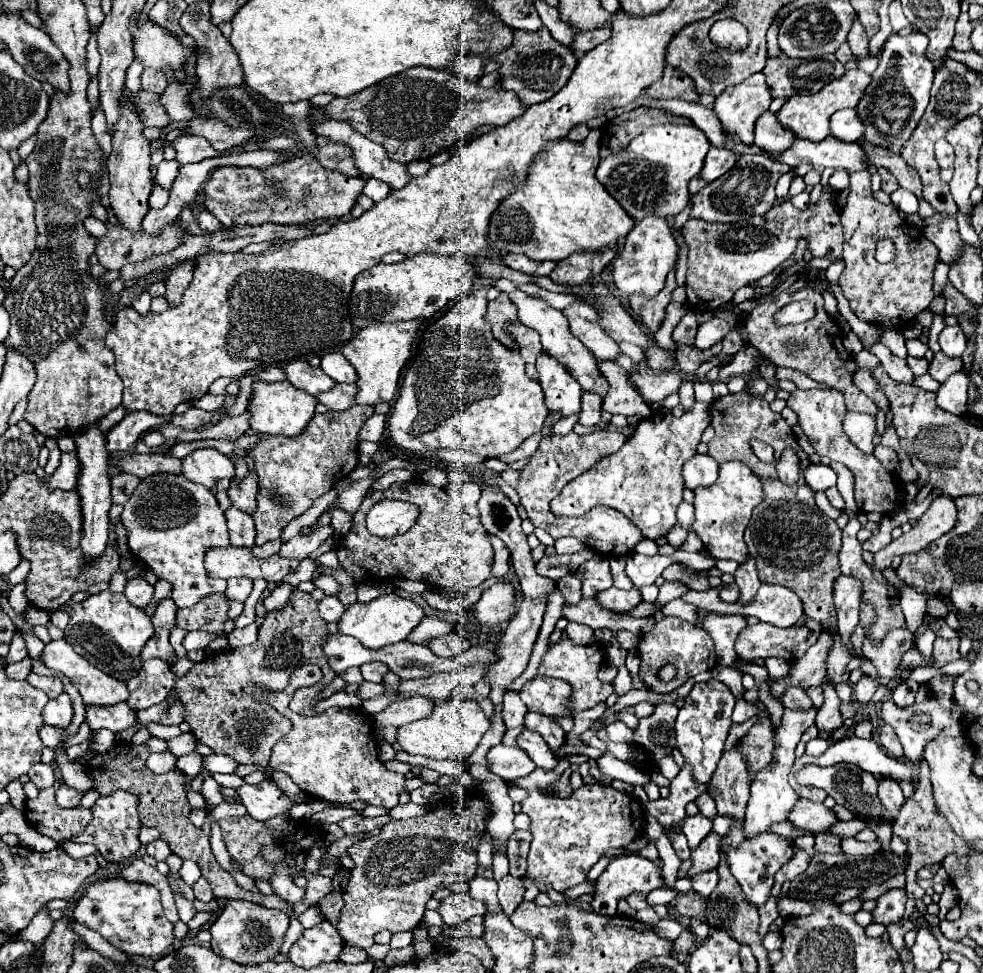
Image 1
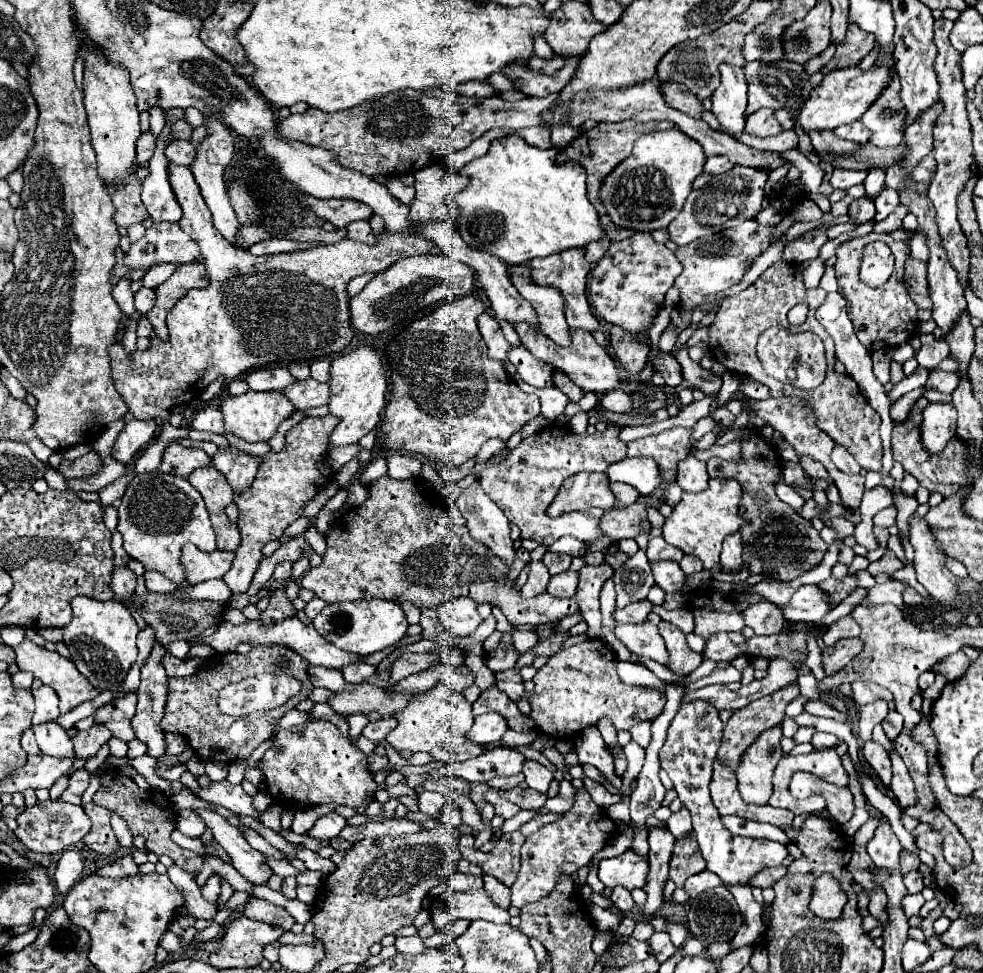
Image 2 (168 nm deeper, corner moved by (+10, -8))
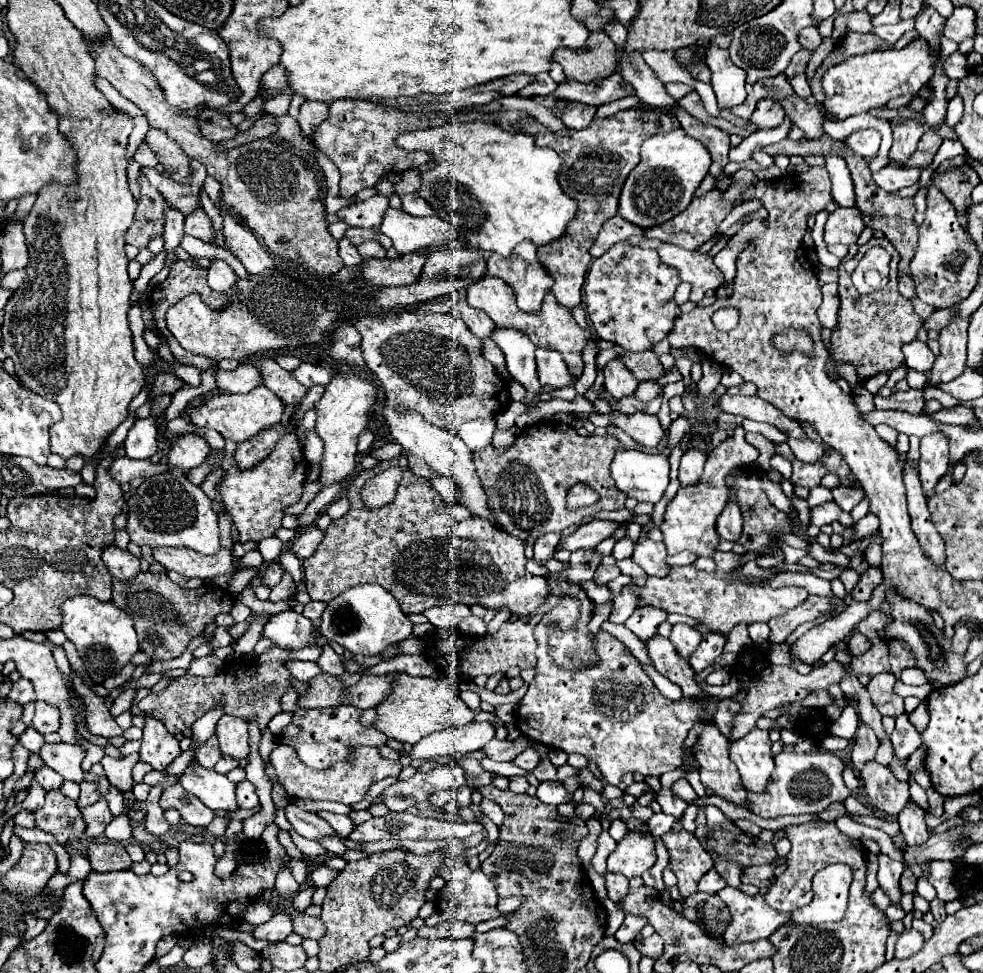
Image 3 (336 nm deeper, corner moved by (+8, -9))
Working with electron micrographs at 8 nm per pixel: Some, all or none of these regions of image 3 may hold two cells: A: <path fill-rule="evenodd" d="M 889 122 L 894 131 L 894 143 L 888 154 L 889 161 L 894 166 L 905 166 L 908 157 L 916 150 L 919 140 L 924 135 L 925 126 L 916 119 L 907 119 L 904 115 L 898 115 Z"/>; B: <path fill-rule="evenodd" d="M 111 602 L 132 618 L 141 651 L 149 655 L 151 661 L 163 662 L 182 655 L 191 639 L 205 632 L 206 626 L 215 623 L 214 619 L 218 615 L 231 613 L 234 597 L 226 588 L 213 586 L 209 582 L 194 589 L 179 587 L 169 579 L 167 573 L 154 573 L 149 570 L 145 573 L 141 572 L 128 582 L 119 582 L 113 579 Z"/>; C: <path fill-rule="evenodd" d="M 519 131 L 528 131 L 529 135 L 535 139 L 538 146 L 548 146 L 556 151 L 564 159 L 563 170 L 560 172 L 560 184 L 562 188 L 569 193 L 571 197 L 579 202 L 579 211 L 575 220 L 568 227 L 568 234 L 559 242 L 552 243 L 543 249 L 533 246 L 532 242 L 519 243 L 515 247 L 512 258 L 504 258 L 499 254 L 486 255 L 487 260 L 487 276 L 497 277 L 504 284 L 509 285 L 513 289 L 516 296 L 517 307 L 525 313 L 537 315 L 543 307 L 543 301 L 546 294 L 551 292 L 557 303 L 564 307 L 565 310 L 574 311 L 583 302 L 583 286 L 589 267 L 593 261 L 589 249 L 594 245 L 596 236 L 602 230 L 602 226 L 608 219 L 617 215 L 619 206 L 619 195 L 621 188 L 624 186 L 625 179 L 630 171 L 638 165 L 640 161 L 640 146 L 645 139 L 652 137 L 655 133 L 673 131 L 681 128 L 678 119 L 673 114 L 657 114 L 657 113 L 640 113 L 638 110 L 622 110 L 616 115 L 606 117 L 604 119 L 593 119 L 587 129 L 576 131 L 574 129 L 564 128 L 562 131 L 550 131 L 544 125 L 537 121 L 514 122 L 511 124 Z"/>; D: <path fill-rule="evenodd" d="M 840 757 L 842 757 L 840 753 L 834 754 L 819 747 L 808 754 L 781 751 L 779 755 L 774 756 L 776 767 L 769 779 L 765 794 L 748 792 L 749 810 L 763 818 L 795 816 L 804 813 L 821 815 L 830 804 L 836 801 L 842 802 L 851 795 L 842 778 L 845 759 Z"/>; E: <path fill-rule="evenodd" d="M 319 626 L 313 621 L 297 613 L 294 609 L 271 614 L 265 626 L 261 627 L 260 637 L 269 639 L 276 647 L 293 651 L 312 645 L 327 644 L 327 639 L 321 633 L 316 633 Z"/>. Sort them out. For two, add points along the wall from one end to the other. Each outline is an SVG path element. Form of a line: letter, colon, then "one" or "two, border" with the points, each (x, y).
A: one
B: one
C: two, border (538, 249), (536, 251), (536, 258), (552, 279), (551, 291)
D: one
E: one

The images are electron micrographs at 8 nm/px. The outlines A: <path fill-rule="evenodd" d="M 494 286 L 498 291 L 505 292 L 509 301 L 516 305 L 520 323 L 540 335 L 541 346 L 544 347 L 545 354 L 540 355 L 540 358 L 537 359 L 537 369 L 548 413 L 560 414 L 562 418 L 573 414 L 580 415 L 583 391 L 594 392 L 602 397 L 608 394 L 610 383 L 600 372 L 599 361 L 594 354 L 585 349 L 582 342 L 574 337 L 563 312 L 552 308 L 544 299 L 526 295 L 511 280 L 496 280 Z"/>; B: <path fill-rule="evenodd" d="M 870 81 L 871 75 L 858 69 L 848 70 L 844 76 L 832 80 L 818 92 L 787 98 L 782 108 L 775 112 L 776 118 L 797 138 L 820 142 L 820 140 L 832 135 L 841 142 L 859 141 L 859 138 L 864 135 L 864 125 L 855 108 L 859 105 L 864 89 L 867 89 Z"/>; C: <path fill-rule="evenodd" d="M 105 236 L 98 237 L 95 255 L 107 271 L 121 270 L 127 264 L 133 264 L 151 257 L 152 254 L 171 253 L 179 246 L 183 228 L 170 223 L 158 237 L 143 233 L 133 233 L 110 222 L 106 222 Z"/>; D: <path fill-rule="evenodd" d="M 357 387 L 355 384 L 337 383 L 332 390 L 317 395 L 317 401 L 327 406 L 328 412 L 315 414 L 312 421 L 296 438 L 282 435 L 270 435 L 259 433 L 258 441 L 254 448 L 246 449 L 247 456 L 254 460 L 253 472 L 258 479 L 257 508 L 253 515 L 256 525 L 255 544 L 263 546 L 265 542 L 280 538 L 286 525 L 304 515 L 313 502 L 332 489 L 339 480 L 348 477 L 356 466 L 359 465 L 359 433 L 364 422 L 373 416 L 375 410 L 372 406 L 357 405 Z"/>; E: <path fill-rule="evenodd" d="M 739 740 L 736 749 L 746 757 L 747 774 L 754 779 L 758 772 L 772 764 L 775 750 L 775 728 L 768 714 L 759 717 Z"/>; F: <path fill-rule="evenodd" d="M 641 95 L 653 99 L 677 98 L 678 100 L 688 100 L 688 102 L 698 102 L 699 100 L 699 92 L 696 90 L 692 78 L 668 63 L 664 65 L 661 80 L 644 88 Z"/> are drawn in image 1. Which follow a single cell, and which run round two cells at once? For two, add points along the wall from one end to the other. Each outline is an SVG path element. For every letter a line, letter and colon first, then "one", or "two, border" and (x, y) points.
A: two, border (545, 353), (556, 359), (565, 368), (577, 381), (582, 391)
B: two, border (854, 109), (838, 109), (830, 117), (828, 121), (830, 134)
C: one
D: two, border (356, 405), (343, 410), (329, 410)
E: one
F: one

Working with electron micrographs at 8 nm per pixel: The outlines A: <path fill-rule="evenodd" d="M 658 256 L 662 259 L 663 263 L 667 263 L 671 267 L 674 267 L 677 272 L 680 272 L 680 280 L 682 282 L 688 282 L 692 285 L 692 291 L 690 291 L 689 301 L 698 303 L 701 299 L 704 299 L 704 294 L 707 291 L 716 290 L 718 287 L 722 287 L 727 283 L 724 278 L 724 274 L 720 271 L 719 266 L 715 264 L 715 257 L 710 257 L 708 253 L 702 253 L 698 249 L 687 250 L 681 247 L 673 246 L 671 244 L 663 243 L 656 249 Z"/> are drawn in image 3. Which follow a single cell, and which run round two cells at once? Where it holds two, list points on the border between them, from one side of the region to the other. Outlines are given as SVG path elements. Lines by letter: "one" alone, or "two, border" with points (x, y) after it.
A: one

